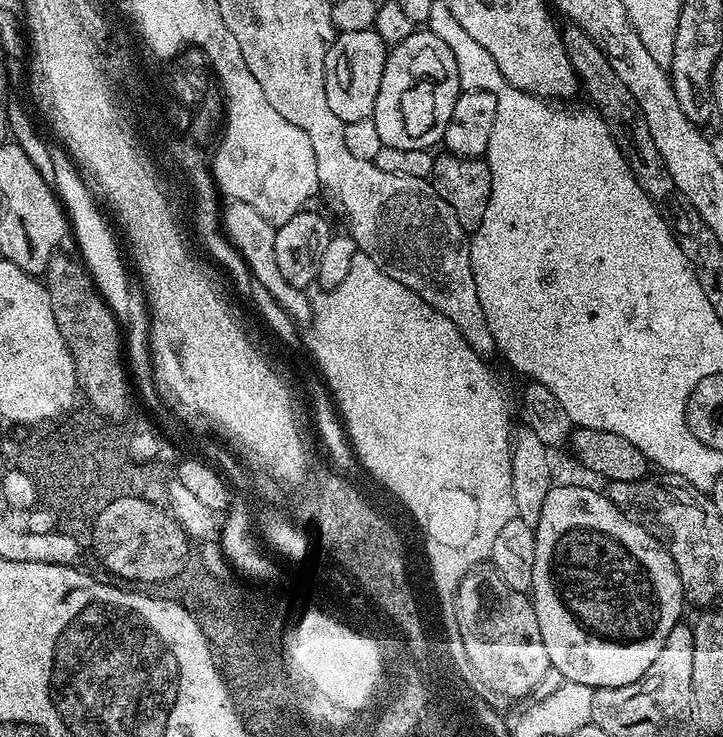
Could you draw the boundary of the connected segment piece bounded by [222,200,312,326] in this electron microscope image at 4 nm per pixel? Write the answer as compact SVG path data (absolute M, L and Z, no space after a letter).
M228 200L222 208L222 229L229 243L244 259L253 281L272 295L273 305L284 310L286 316L295 325L311 325L312 301L309 293L302 288L292 288L290 282L286 282L286 278L282 278L282 270L278 270L278 258L274 258L276 228L273 224L266 222L266 218L262 218L262 214L258 214L258 210L254 210L254 206L249 206L246 202Z

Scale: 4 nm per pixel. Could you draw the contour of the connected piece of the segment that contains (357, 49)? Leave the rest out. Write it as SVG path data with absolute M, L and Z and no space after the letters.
M375 28L366 30L350 30L337 35L328 47L326 54L326 70L324 81L326 82L326 102L330 102L330 110L338 114L343 124L367 120L374 110L374 102L378 102L378 90L382 86L382 70L388 61L389 45L384 43L383 38L377 34Z

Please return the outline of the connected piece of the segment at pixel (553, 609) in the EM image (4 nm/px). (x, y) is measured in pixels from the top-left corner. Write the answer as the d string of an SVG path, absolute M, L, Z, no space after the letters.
M557 483L546 494L546 502L542 506L542 518L538 518L535 526L536 549L534 550L534 582L530 599L536 617L538 618L538 630L542 630L542 642L546 645L546 654L550 658L552 668L561 672L564 680L573 680L590 689L617 688L626 686L630 682L638 682L650 666L654 666L654 658L662 654L662 646L666 646L666 638L670 638L670 630L674 630L676 624L681 623L680 616L686 609L684 587L680 581L678 570L674 566L674 558L654 537L649 534L641 524L636 524L612 500L609 500L603 491L595 492L592 488L583 488L580 484Z

